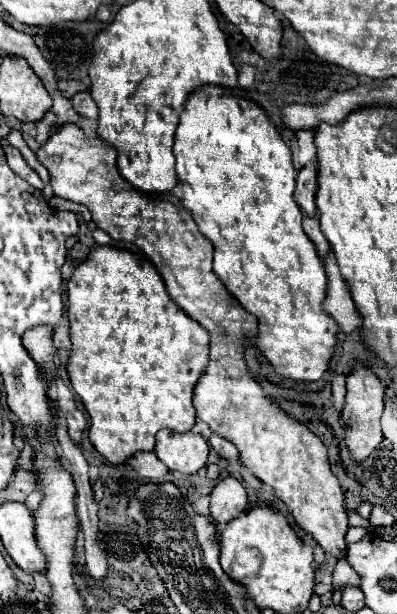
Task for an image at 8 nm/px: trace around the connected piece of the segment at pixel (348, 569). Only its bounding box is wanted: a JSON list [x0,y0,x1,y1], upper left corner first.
[334,560,360,590]

